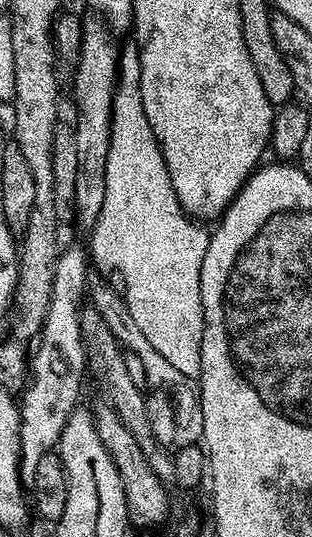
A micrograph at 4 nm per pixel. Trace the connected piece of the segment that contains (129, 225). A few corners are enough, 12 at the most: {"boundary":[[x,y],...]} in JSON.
{"boundary":[[118,55],[90,255],[147,340],[199,376],[210,238],[180,208]]}

